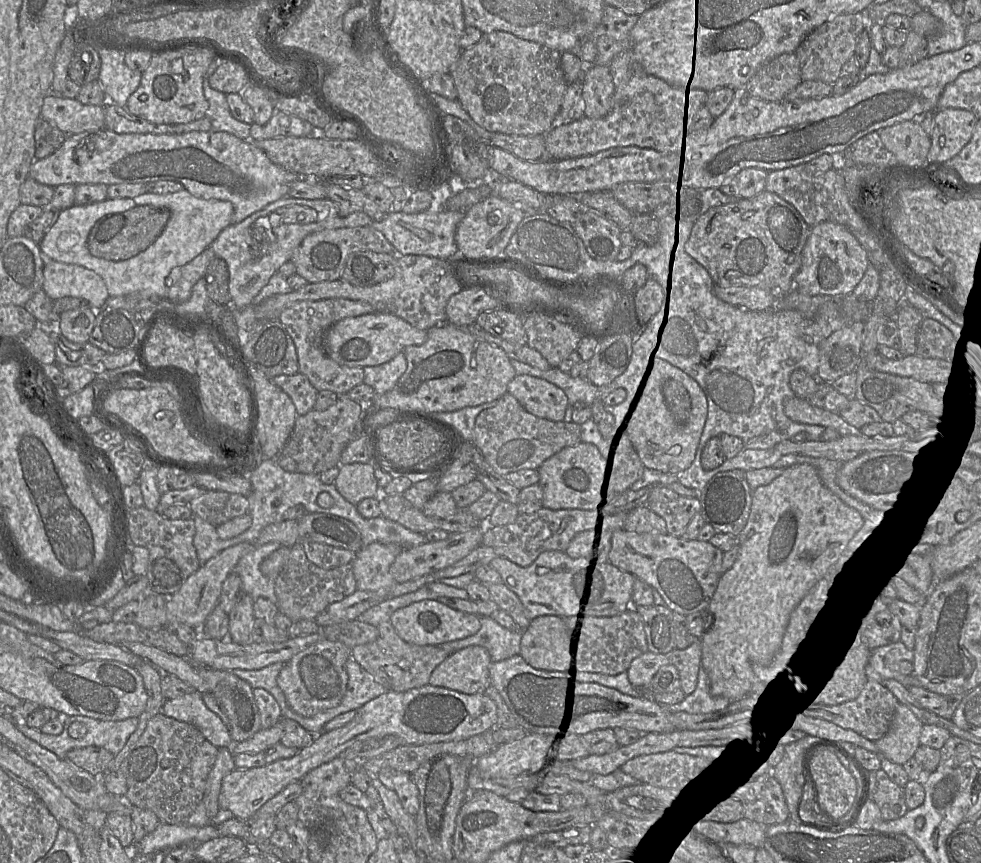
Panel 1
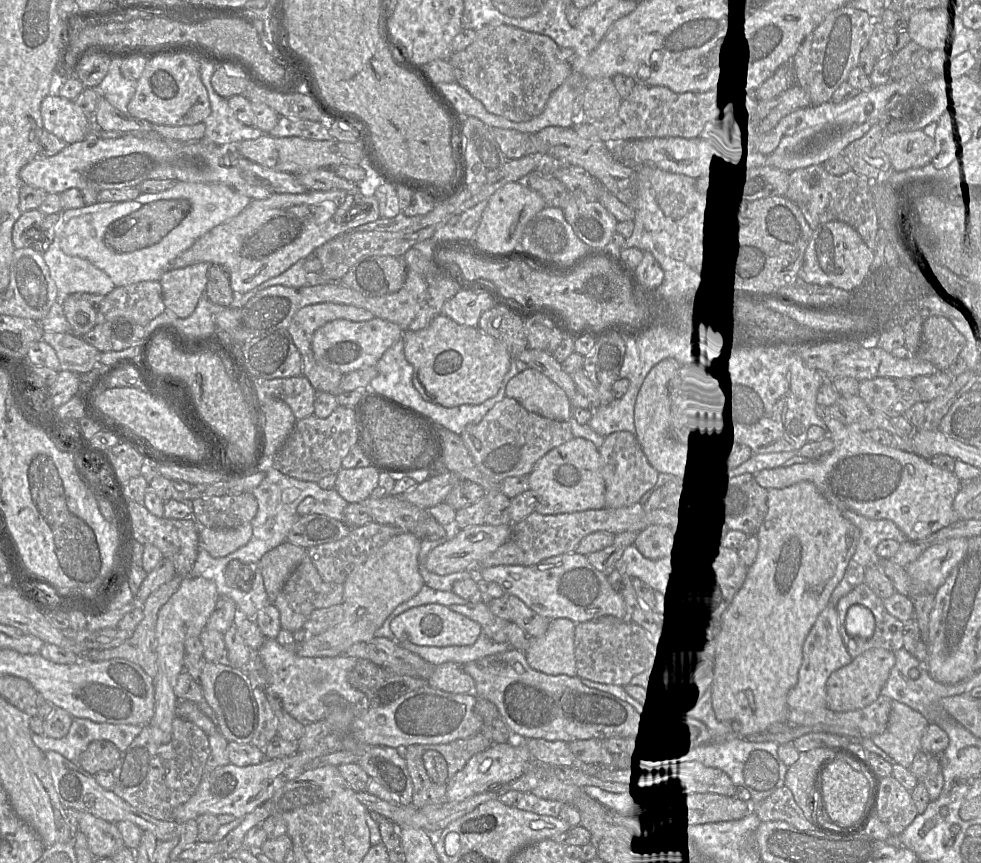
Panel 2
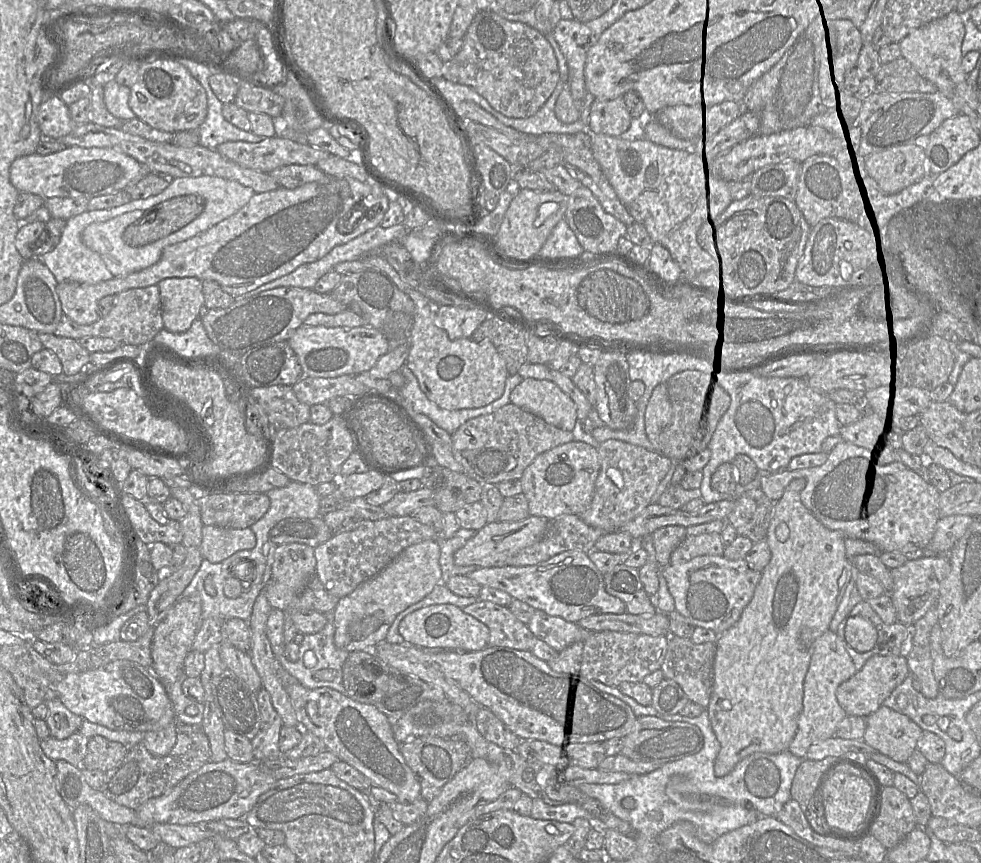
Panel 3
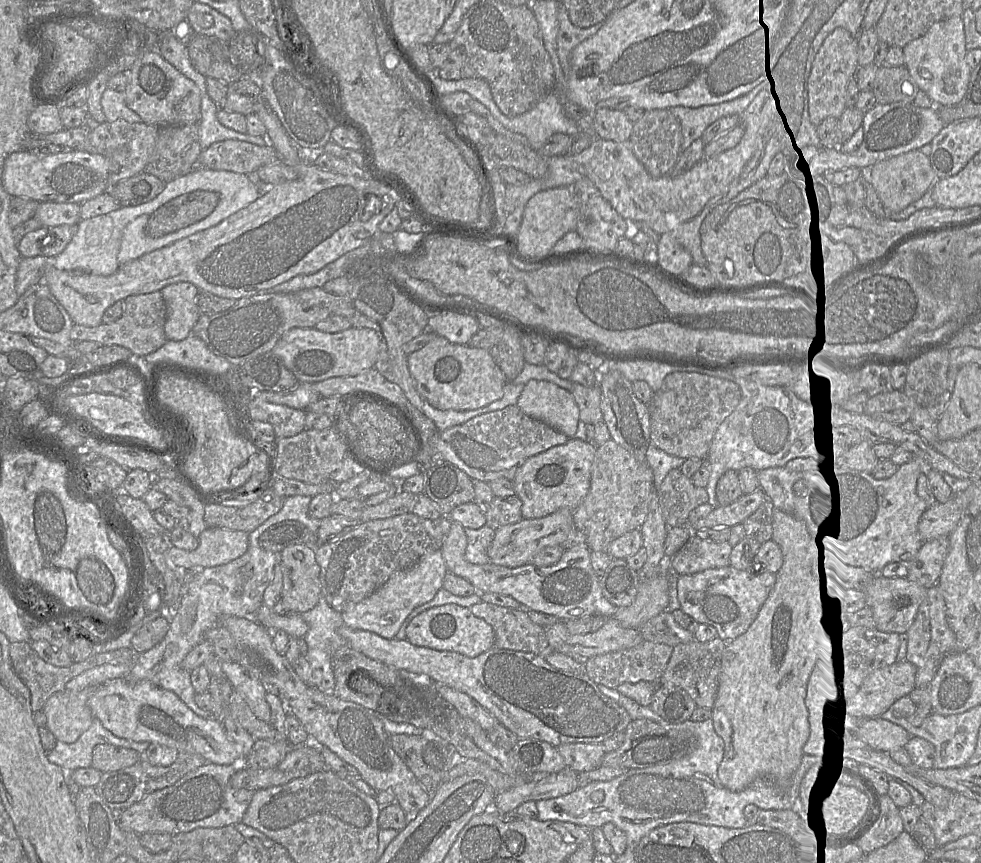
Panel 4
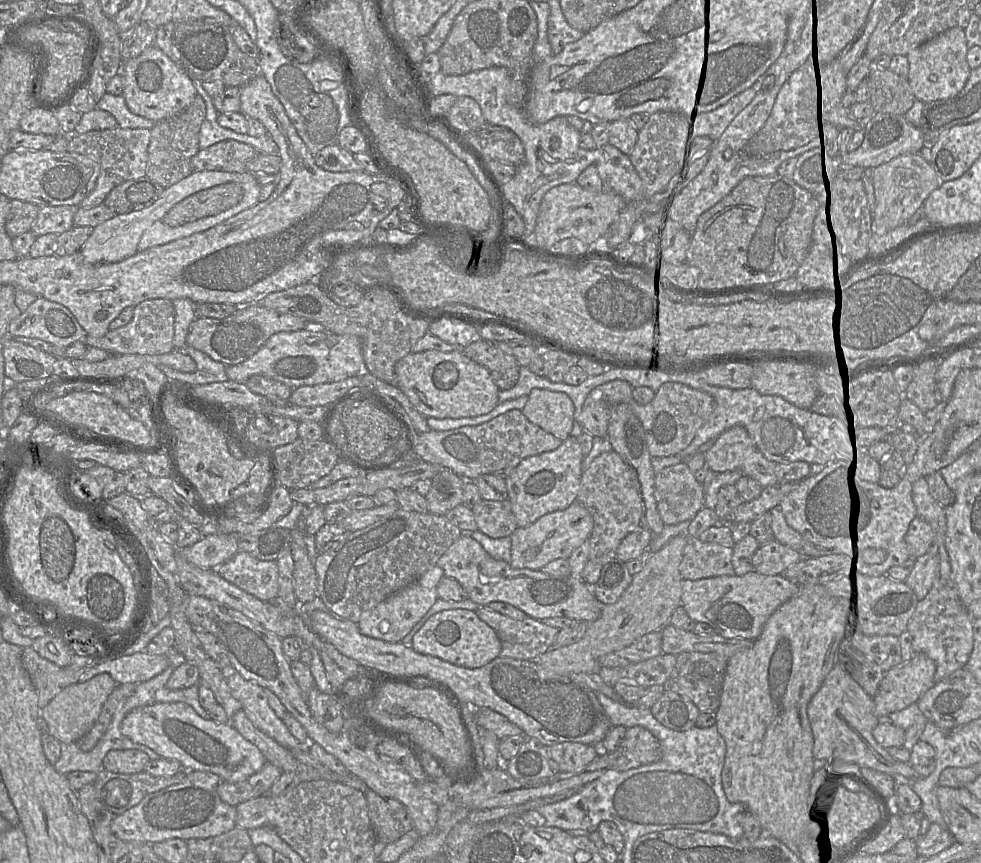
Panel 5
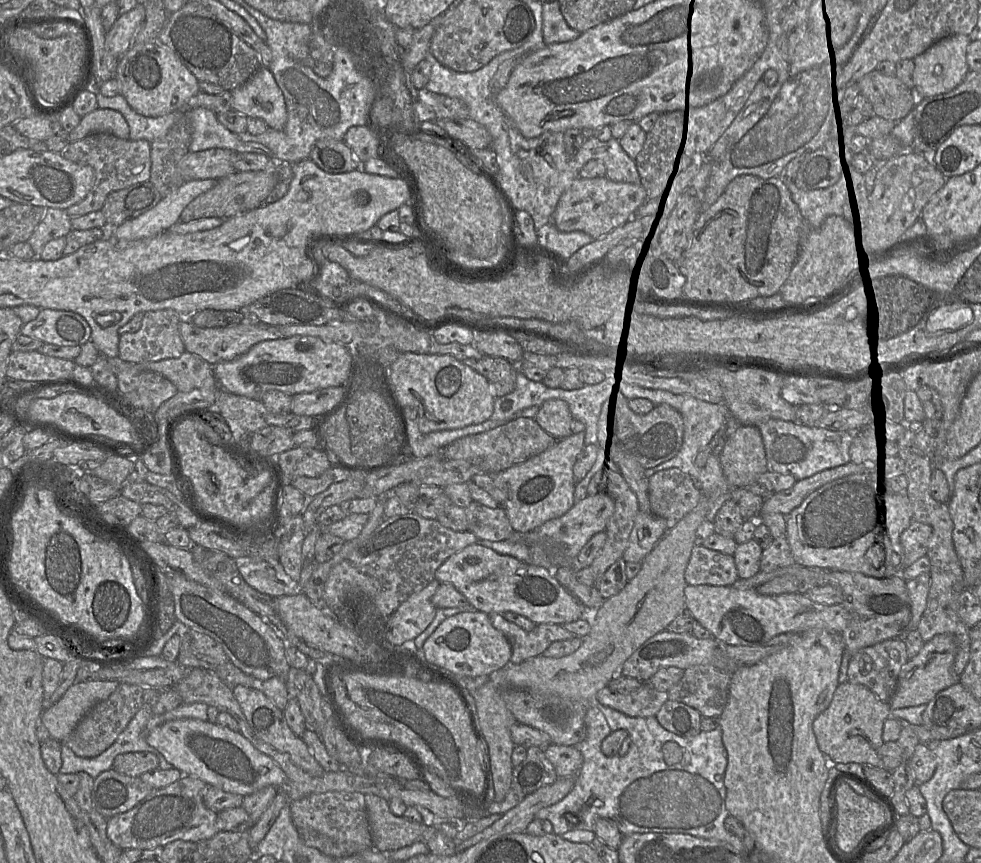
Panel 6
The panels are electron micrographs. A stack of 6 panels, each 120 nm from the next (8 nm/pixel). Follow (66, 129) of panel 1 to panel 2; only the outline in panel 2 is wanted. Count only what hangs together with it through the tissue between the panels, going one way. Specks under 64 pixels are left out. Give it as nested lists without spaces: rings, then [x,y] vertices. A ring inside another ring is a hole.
[[[46,96],[41,104],[43,127],[66,144],[85,139],[94,128],[92,117],[61,96]]]

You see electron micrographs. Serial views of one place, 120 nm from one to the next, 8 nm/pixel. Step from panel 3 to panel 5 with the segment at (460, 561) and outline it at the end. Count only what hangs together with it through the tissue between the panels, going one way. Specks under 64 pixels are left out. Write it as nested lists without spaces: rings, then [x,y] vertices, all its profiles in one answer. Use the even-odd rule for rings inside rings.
[[[578,500],[565,510],[543,515],[526,527],[517,527],[510,535],[511,559],[509,564],[517,569],[540,570],[556,559],[568,559],[572,552],[587,541],[593,530],[591,513]]]

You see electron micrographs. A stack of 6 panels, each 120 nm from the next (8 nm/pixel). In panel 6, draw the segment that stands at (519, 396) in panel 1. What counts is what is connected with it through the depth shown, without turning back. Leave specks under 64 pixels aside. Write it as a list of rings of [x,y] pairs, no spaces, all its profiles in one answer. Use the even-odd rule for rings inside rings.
[[[561,399],[546,400],[539,408],[534,419],[555,440],[561,440],[572,434],[569,405]]]

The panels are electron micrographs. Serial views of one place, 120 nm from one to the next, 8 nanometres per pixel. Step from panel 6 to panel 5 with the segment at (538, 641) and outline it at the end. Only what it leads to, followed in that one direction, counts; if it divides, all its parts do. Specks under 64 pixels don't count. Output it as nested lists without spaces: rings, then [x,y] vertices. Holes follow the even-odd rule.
[[[480,607],[475,612],[499,636],[501,657],[535,659],[551,649],[559,632],[559,629],[530,616],[516,620],[488,607]]]

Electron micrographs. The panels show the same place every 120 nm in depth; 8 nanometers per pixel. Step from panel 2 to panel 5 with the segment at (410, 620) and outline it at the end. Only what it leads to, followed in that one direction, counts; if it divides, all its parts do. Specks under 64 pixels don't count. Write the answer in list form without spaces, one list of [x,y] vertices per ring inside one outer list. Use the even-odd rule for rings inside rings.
[[[450,609],[432,615],[413,636],[412,648],[421,654],[438,657],[444,661],[465,668],[479,668],[500,656],[501,641],[494,629],[482,621],[475,611]]]

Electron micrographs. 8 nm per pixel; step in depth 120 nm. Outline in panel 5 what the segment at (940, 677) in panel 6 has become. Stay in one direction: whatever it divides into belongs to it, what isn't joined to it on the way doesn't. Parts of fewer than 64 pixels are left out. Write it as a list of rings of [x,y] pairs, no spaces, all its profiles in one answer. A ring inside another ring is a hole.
[[[917,653],[908,662],[888,670],[872,697],[874,713],[878,717],[887,716],[917,703],[936,683],[935,671],[935,661],[924,653]]]

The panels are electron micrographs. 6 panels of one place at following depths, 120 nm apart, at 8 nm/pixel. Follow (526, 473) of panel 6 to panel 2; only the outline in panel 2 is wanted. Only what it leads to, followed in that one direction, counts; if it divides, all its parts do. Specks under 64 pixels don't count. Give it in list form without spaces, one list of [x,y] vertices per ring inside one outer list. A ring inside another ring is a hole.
[[[573,438],[546,453],[533,466],[528,482],[537,498],[535,511],[540,514],[571,513],[605,507],[605,483],[599,448],[585,438]]]

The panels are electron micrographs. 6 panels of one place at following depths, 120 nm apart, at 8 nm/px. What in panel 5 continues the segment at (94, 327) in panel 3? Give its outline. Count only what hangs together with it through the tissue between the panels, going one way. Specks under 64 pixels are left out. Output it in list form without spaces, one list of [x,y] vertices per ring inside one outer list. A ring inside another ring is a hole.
[[[166,298],[148,299],[134,307],[132,320],[115,330],[109,330],[102,337],[87,335],[84,338],[88,346],[104,349],[112,355],[159,355],[174,349],[174,319],[175,310],[172,300]]]

